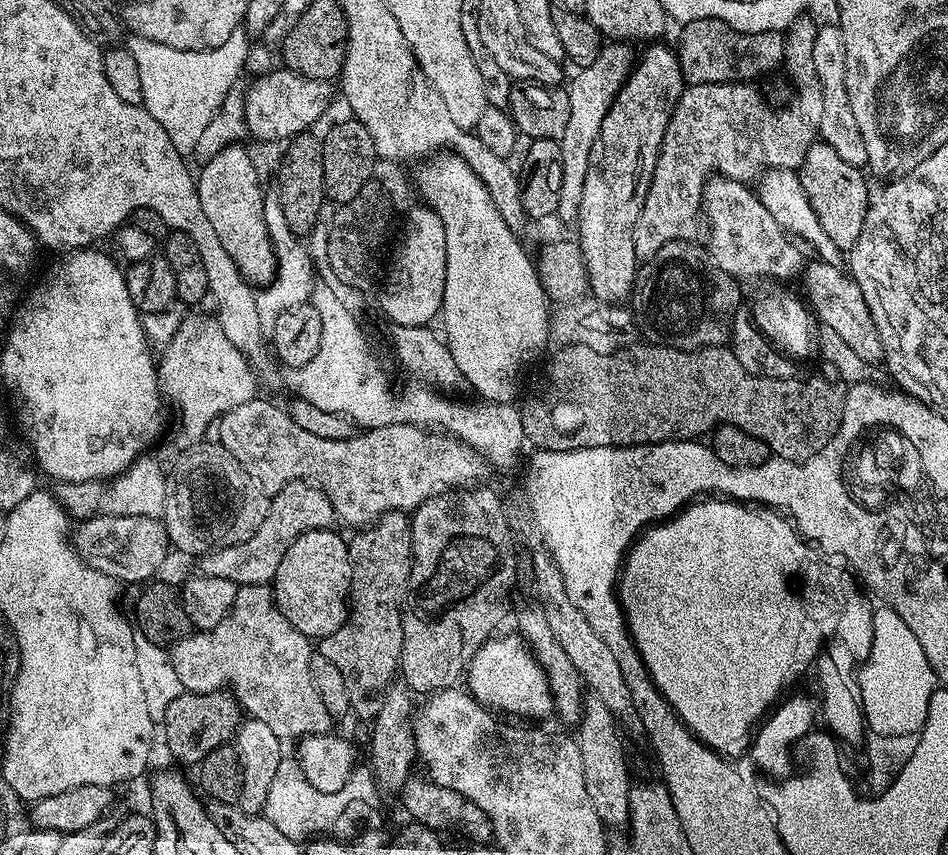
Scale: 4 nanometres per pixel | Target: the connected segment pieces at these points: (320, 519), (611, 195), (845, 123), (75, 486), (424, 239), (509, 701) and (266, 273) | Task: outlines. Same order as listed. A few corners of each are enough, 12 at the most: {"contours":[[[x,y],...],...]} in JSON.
{"contours":[[[291,480],[241,544],[205,552],[205,576],[271,585],[303,532],[332,528],[323,488]],[[649,43],[590,150],[574,228],[591,295],[627,301],[634,226],[686,87]],[[821,23],[814,70],[824,95],[819,139],[842,162],[868,160],[861,117],[846,90],[839,23]],[[145,454],[109,480],[61,480],[72,518],[160,520],[165,465]],[[412,208],[380,292],[391,323],[431,325],[446,288],[446,231]],[[493,635],[468,662],[485,708],[552,716],[544,667],[523,636]],[[243,143],[196,176],[206,222],[242,278],[267,286],[276,251]]]}

